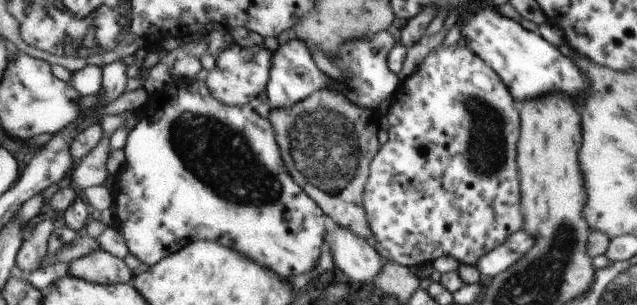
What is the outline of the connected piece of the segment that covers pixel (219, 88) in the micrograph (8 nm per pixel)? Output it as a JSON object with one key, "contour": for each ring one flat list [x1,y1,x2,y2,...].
{"contour":[[234,42,216,57,216,66,209,71,206,83,213,95,227,105,250,105,256,103,256,97,267,89,271,73,273,52,262,46,240,47]]}

